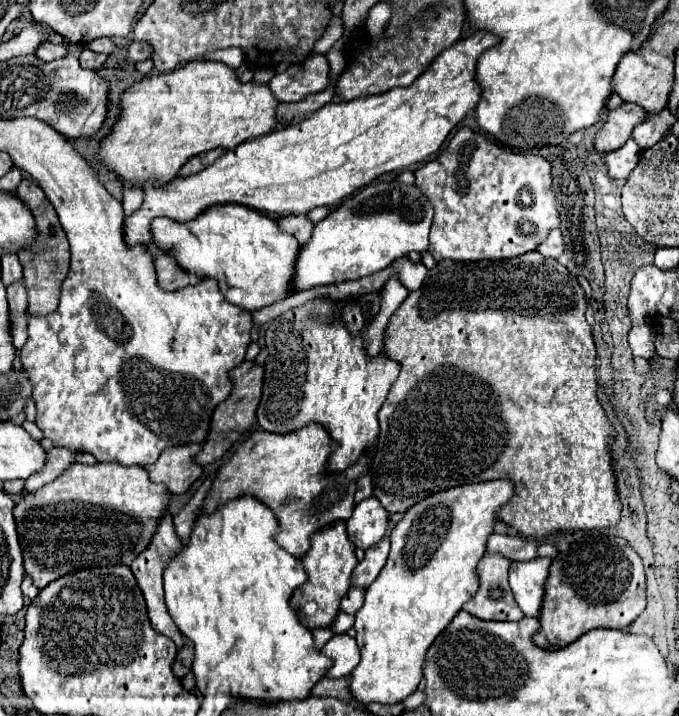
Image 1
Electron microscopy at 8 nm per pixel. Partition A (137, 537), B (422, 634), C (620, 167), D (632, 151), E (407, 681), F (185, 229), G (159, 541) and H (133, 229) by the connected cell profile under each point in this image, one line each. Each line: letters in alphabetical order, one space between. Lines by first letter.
A
B E
C D
F
G
H

